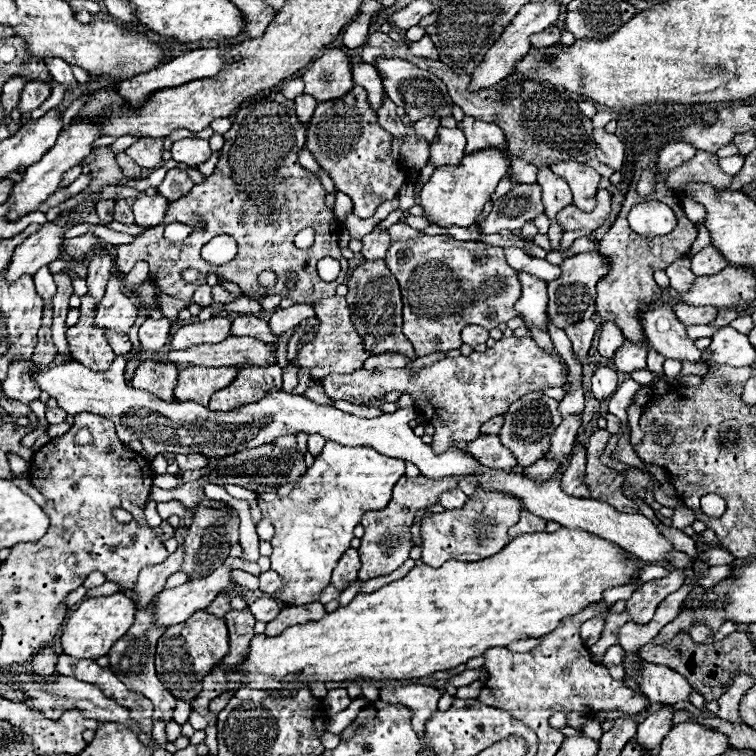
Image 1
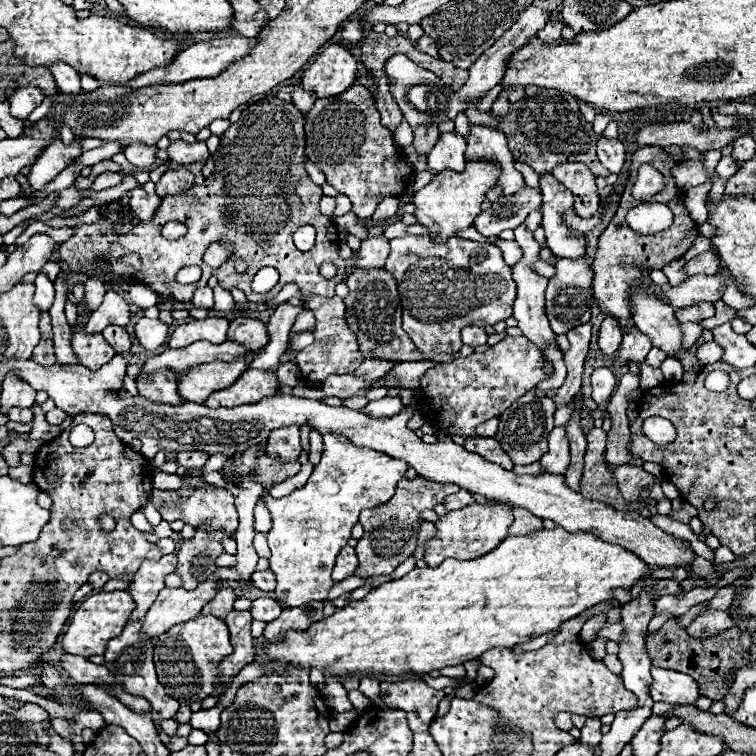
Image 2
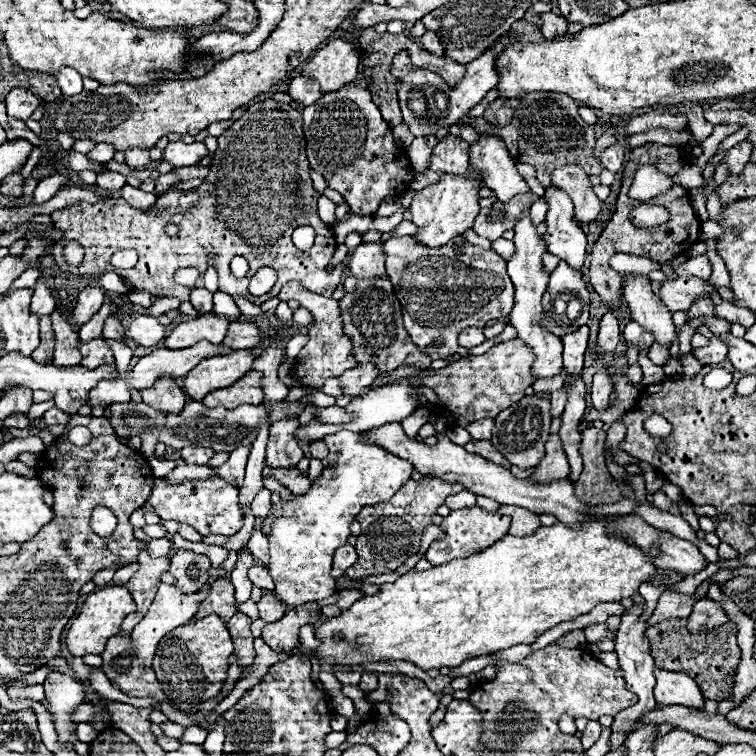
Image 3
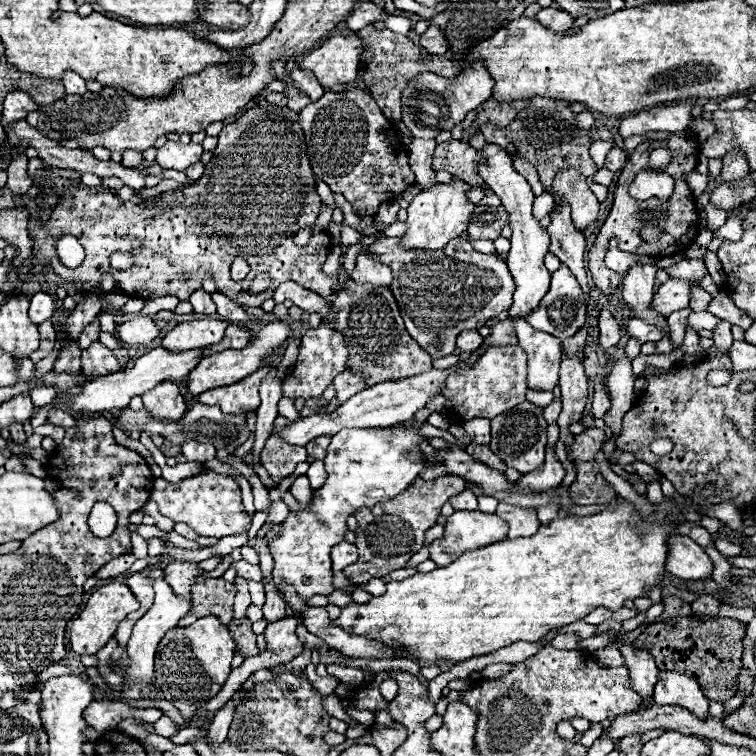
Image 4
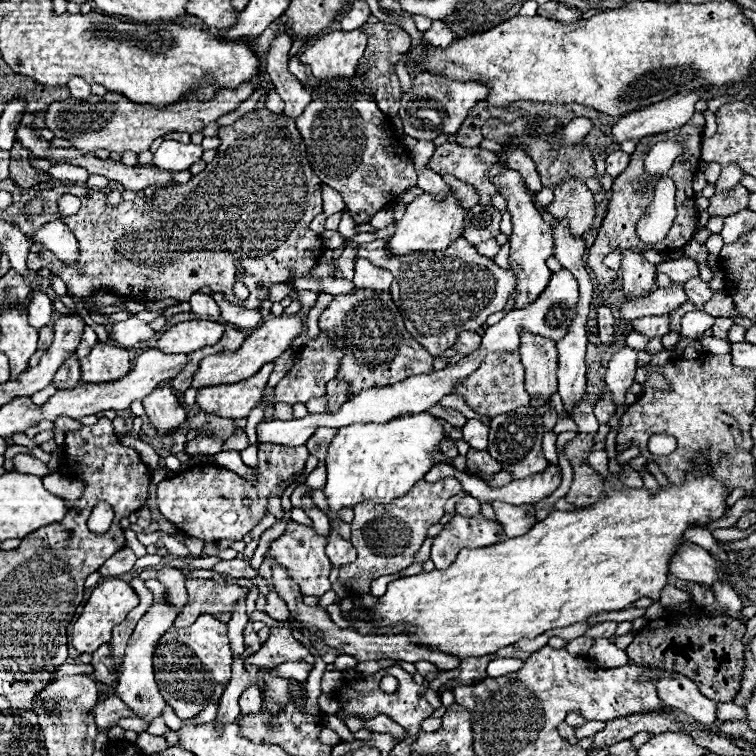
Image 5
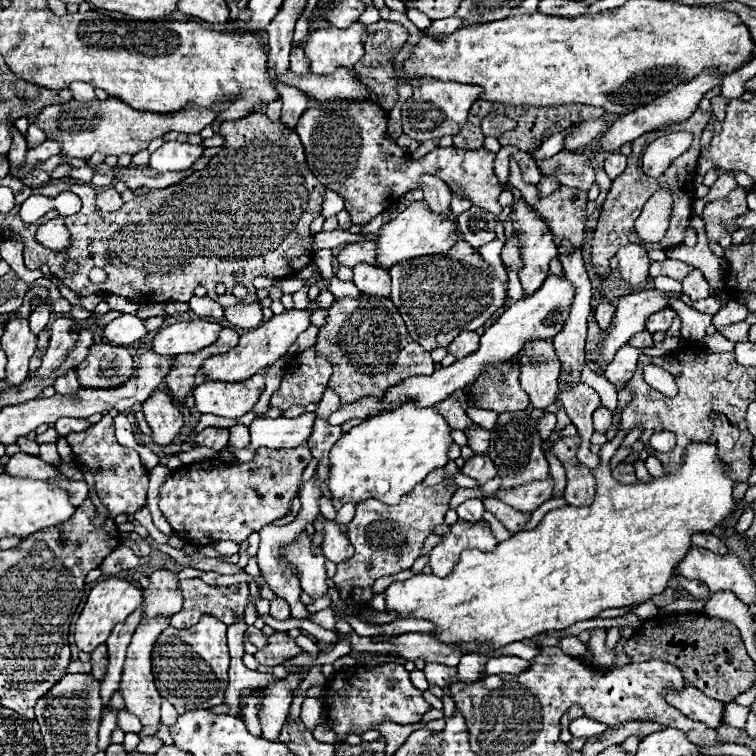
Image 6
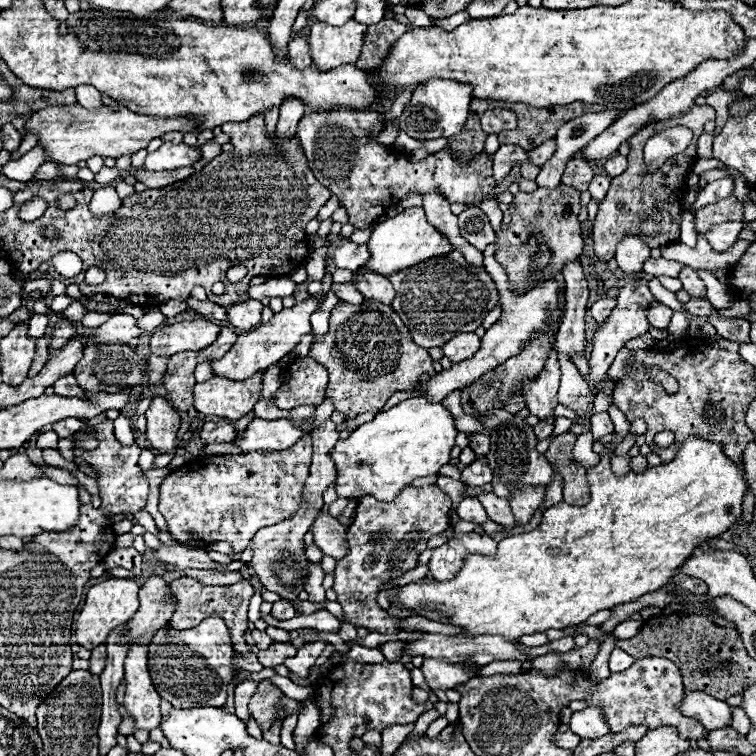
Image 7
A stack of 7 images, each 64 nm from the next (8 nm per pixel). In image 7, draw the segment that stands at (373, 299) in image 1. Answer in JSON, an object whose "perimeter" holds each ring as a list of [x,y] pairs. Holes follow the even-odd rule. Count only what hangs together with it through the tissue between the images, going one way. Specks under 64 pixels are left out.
{"perimeter":[[[364,300],[362,304],[338,302],[332,310],[328,332],[312,344],[310,354],[316,362],[328,368],[330,382],[326,388],[326,396],[334,400],[336,410],[346,414],[346,418],[354,418],[364,412],[378,414],[384,408],[384,396],[390,396],[396,390],[414,392],[414,384],[418,380],[436,374],[428,350],[414,344],[408,328],[400,320],[400,316],[394,312],[394,308],[388,304],[380,304],[378,300]]]}

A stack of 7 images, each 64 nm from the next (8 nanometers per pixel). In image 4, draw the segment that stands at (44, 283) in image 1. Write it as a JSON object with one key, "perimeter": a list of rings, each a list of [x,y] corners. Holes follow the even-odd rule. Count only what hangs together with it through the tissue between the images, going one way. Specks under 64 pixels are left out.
{"perimeter":[[[36,292],[36,294],[32,296],[32,300],[30,300],[30,310],[28,310],[30,320],[32,320],[34,324],[42,324],[42,322],[50,320],[52,314],[54,314],[54,308],[56,308],[54,304],[56,304],[56,300],[54,300],[50,294],[46,294],[46,292]]]}

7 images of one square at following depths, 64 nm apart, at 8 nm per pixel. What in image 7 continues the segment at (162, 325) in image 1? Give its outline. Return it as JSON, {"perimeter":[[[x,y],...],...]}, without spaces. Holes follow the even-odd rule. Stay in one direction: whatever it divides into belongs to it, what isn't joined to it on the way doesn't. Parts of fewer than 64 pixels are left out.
{"perimeter":[[[114,314],[106,324],[94,328],[94,332],[88,336],[88,344],[130,344],[130,340],[138,336],[142,336],[142,330],[136,318],[132,318],[130,314]]]}

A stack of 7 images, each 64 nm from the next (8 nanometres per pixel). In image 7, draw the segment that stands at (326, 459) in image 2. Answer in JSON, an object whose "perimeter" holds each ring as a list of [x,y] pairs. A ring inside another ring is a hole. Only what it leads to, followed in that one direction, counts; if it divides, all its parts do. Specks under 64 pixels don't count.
{"perimeter":[[[424,396],[402,400],[388,412],[376,414],[372,422],[358,426],[346,440],[336,442],[332,450],[336,464],[334,490],[338,498],[376,496],[376,500],[392,502],[412,480],[434,476],[448,464],[456,434],[452,414],[440,402],[428,402]],[[310,562],[308,564],[308,576],[306,576],[306,592],[310,594],[310,602],[324,602],[326,596],[324,596],[324,570],[320,564],[314,564]]]}

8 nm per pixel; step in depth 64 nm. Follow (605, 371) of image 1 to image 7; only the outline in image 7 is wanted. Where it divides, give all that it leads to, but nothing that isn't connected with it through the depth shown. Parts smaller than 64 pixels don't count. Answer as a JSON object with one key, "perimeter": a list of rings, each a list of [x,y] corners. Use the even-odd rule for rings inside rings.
{"perimeter":[[[608,412],[594,414],[594,416],[590,418],[590,428],[592,428],[592,434],[594,434],[596,440],[602,438],[602,436],[606,436],[606,434],[612,434],[612,432],[614,432],[614,424],[612,424]]]}

